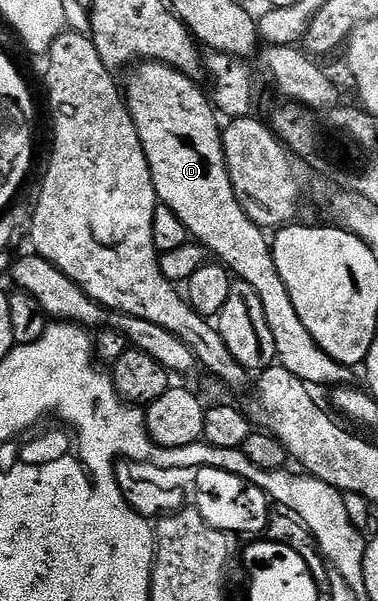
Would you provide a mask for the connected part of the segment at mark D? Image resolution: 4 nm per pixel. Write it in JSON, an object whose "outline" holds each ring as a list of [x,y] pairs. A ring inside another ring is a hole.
{"outline":[[[141,61],[129,73],[129,80],[123,83],[123,99],[137,126],[158,200],[177,214],[186,231],[210,256],[218,255],[240,282],[251,285],[258,294],[274,338],[276,360],[288,376],[311,387],[350,384],[354,370],[335,362],[311,337],[279,275],[270,236],[251,221],[237,200],[226,163],[222,128],[217,127],[219,115],[210,96],[204,95],[190,76],[167,63]]]}

